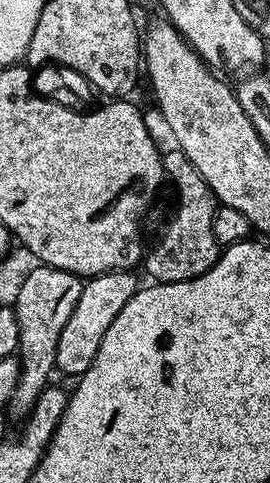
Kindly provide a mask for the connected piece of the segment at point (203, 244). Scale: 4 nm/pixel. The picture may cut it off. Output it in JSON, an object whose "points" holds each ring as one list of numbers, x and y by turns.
{"points":[[171,148,163,154,163,173,175,185,175,215,167,222,163,235,155,242,155,247,148,249,145,254,148,279,156,283,184,282,193,280,219,259,221,247,213,236,213,216,215,215,215,194,205,184,201,172,193,168,193,160,185,156,185,152,178,148]]}

